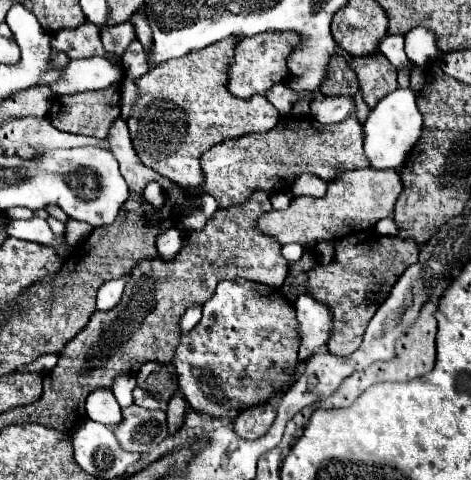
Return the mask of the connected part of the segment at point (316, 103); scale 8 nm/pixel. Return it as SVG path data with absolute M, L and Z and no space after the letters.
M317 96L311 102L311 114L315 116L317 122L321 124L335 124L341 122L343 118L347 118L351 112L355 110L355 100L351 98L327 98L327 96Z

